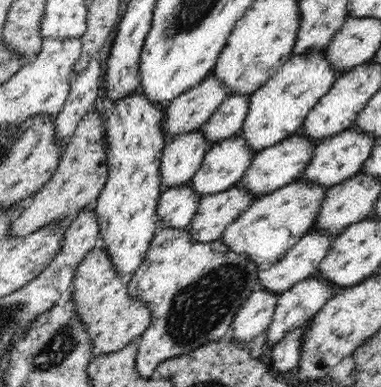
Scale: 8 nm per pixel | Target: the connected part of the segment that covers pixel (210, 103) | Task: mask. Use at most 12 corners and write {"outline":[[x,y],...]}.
{"outline":[[211,73],[165,105],[167,140],[202,127],[230,95]]}

